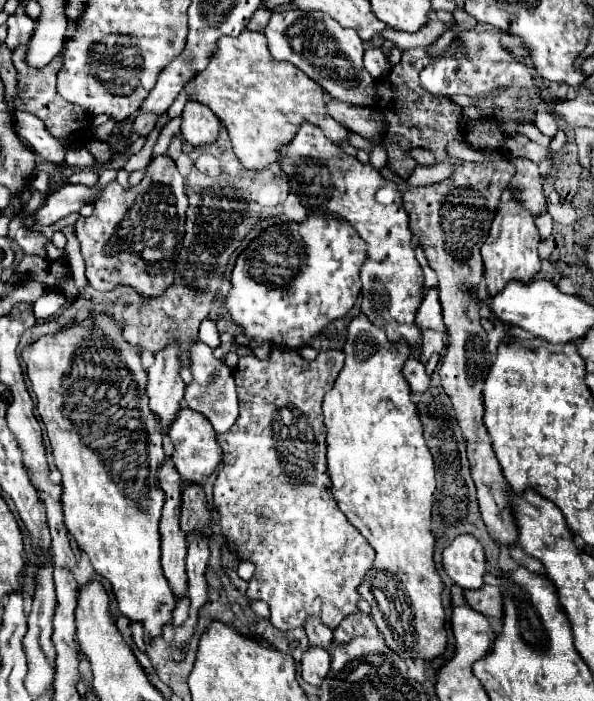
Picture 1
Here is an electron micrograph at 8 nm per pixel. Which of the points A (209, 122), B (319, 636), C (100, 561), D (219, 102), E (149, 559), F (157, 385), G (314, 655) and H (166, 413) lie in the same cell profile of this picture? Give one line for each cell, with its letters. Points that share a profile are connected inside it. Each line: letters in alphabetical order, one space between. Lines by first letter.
A
B
C E
D
F H
G

